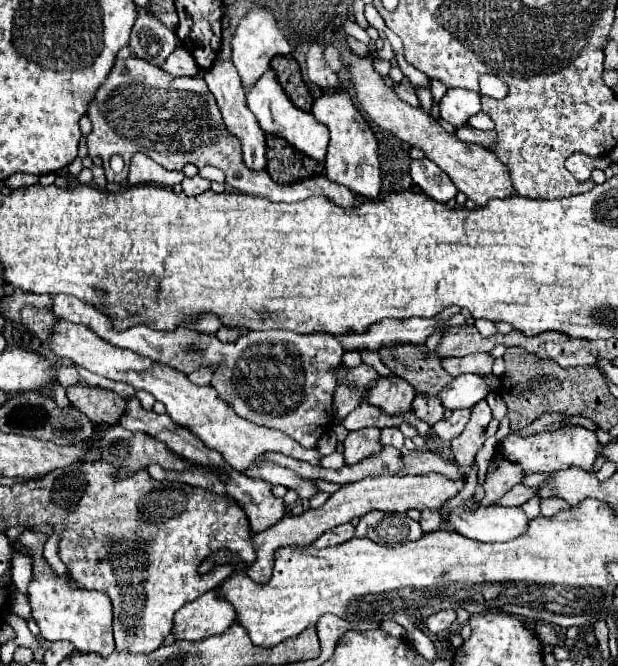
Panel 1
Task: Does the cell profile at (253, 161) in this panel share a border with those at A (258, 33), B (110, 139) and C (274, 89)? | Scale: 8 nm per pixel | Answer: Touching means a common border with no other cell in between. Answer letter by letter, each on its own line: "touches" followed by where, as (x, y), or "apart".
A: touches (238, 74)
B: touches (227, 128)
C: touches (253, 112)

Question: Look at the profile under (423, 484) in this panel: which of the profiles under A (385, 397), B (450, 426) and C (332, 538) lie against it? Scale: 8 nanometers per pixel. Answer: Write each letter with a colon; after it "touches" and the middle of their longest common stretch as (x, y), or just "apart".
A: apart
B: apart
C: touches (330, 529)

